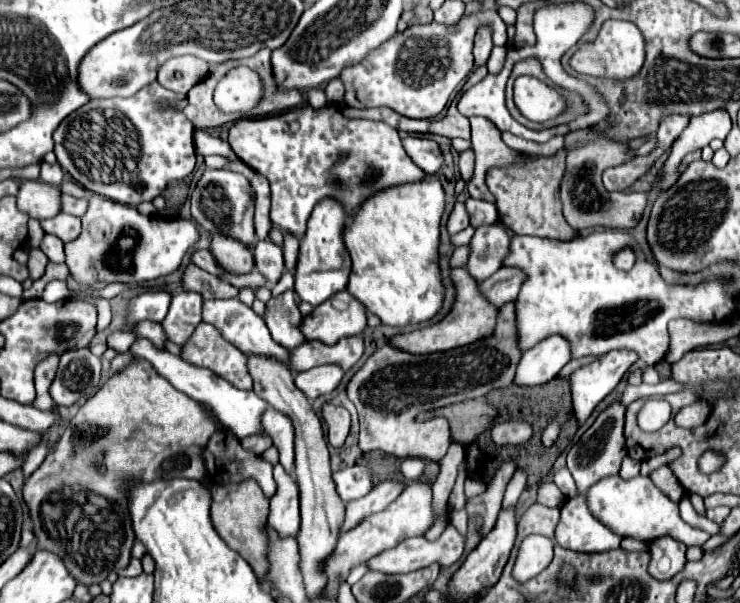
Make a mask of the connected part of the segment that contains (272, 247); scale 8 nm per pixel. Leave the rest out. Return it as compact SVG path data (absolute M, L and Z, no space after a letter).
M262 239L254 245L254 261L260 273L268 279L270 287L276 285L284 273L284 257L282 247L272 243L270 239Z

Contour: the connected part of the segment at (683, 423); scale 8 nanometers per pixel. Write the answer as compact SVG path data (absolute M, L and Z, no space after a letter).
M696 401L696 403L692 403L692 405L688 405L688 407L682 407L678 413L676 413L676 417L674 417L674 421L676 421L676 425L678 427L684 427L684 429L696 429L696 427L700 427L700 425L704 425L706 423L706 419L708 419L708 415L710 415L710 403L706 403L706 401Z

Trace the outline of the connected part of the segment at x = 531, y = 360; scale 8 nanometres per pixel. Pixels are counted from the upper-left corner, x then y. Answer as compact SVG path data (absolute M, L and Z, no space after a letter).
M562 335L546 337L544 341L536 343L532 349L524 351L518 371L516 371L516 385L544 385L554 379L560 369L570 361L570 343Z

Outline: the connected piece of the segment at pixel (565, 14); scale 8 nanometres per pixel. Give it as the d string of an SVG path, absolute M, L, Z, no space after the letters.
M568 3L568 5L550 5L550 7L542 7L536 11L534 15L534 31L538 37L538 43L534 47L528 47L526 57L538 57L544 73L560 87L566 89L574 89L574 79L572 75L568 75L562 69L560 57L580 41L580 37L586 33L586 29L592 25L592 9L584 3Z

